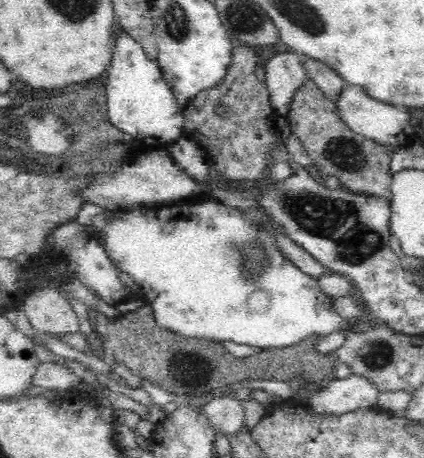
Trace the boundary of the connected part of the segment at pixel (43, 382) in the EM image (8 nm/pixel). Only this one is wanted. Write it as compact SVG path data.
M40 362L32 378L32 386L58 391L75 389L82 382L69 367L54 362Z

